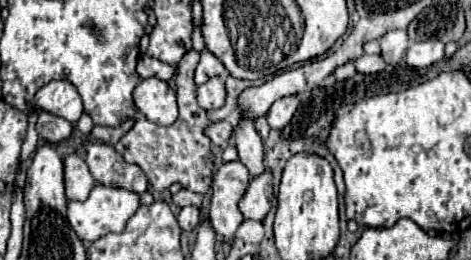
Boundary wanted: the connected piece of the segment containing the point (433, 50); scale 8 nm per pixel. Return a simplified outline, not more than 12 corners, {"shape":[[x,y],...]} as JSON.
{"shape":[[442,41],[408,47],[406,65],[424,69],[444,57]]}

